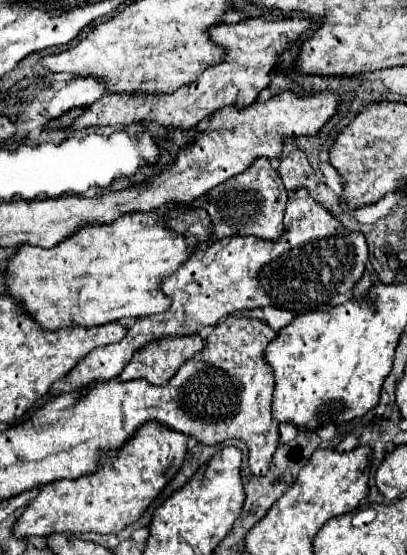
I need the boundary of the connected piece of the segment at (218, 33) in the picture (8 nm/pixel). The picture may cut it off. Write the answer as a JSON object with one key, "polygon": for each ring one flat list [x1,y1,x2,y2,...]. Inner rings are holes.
{"polygon":[[251,18,237,24,213,26,209,38,225,50,225,56,219,64,207,68,195,82,179,88,173,94,165,96,139,96,139,94,107,94,95,104,83,108,83,114,75,118,75,130,87,130,93,126,107,124,139,124,139,122,157,122,167,130,193,128,197,122,211,116,223,106,251,106,257,100,257,94,267,88,271,80,271,70,279,54,299,38,311,26,309,20,299,18]]}

